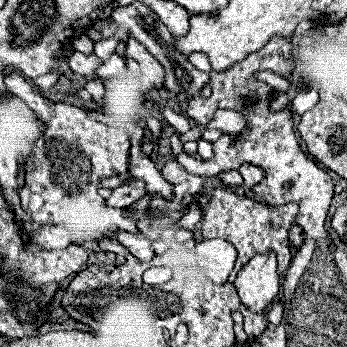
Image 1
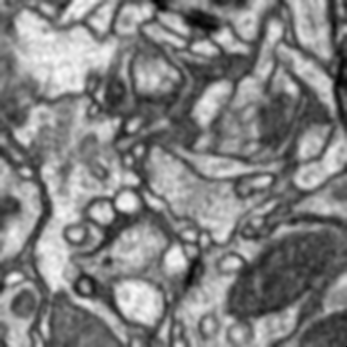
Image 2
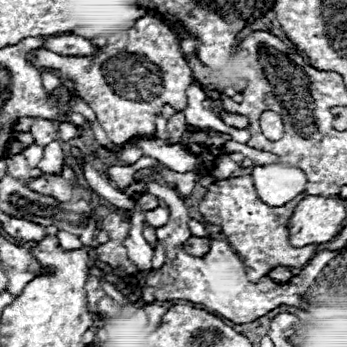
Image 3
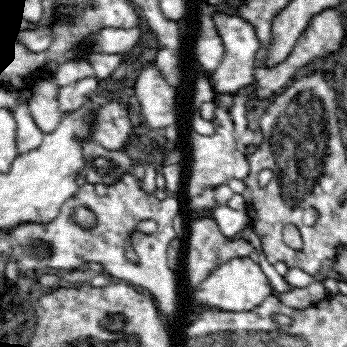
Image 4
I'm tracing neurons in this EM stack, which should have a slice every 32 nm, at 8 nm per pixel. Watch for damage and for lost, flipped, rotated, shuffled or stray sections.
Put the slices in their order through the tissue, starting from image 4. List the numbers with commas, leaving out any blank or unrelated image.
4, 2, 1, 3

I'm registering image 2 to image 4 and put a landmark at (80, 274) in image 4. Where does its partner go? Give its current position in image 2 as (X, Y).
(21, 156)

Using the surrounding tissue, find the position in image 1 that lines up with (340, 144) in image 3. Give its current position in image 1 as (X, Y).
(198, 327)

